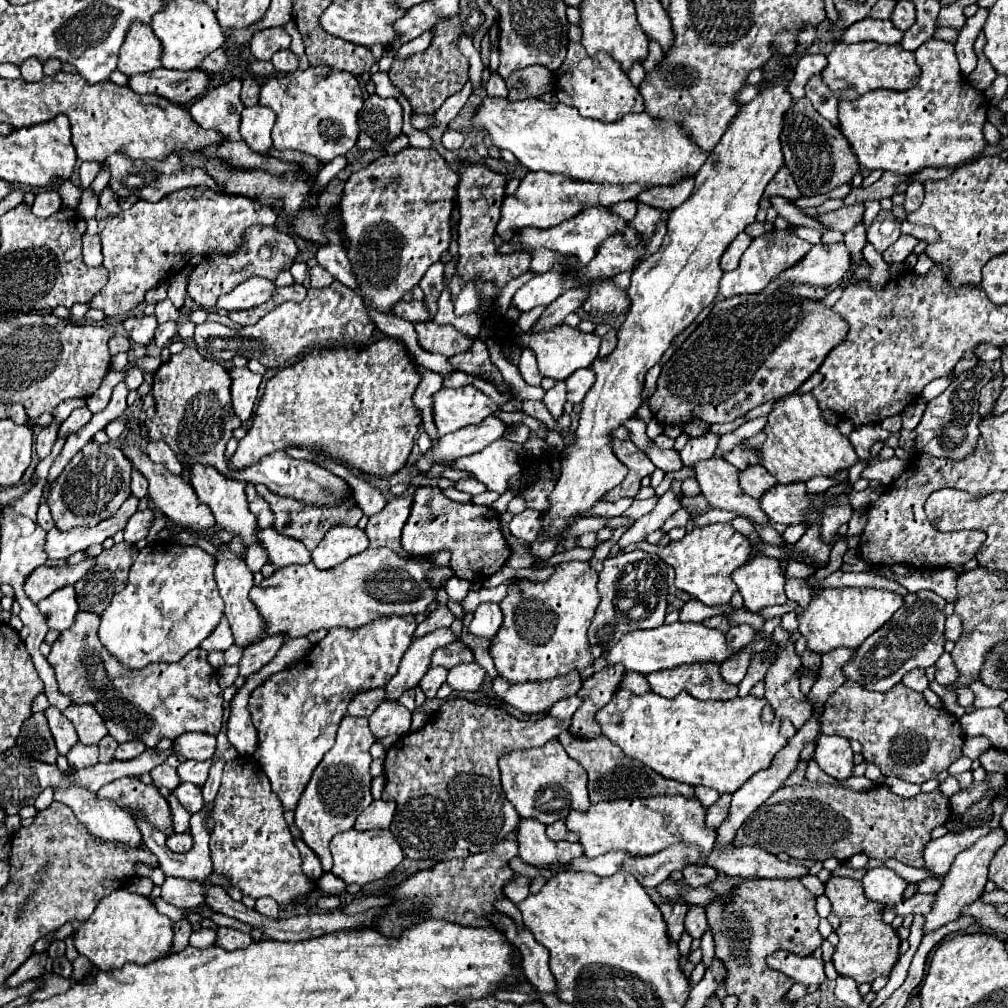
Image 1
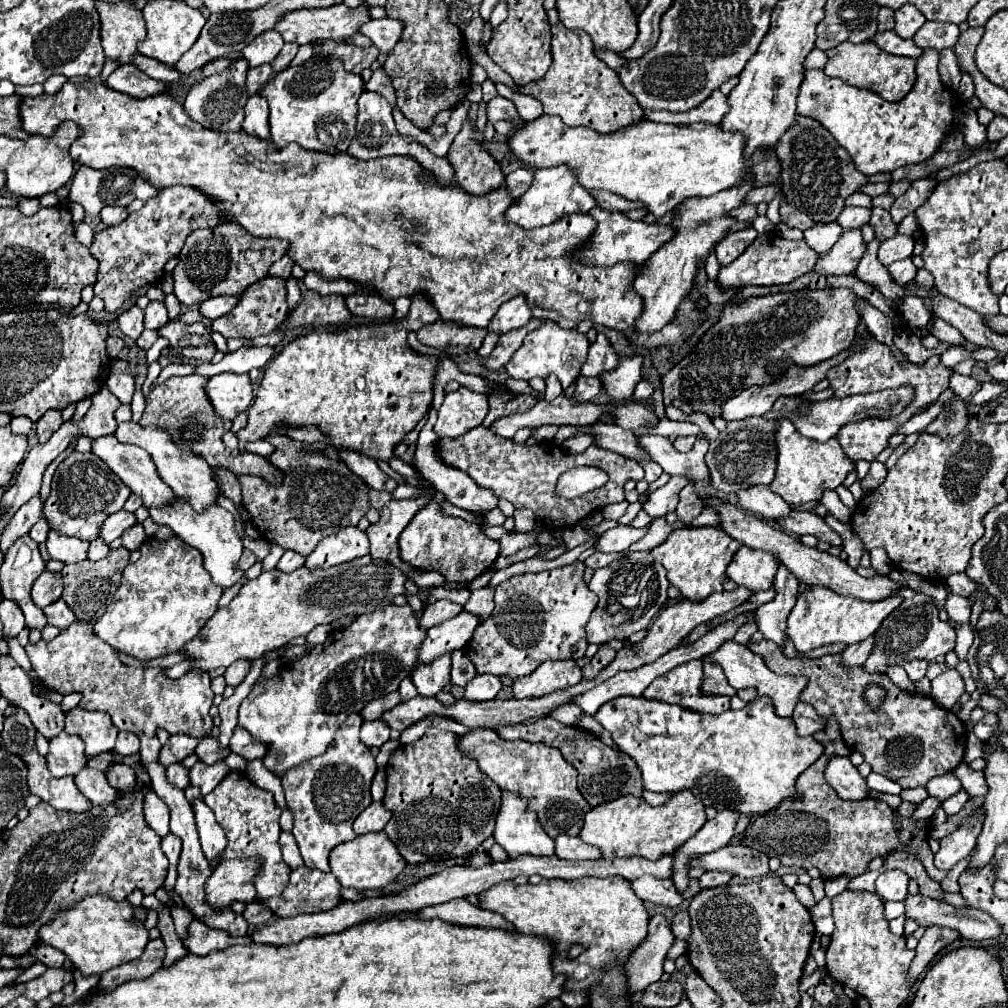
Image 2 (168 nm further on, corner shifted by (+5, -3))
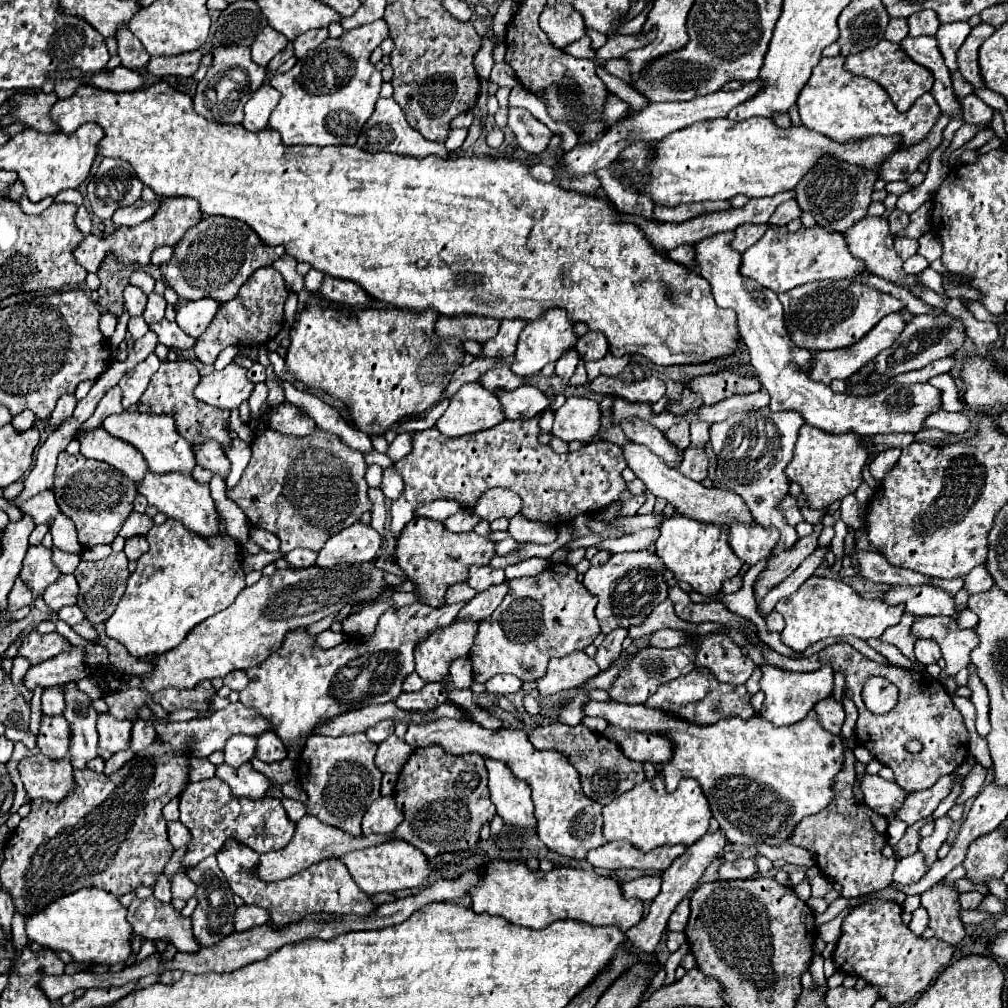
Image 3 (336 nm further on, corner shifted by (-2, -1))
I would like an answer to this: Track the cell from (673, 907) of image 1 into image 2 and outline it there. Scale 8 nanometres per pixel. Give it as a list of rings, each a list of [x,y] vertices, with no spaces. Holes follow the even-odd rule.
[[[654,915],[648,925],[646,939],[636,947],[636,951],[628,957],[624,965],[624,979],[628,993],[644,991],[648,985],[660,979],[662,963],[666,959],[666,951],[674,943],[670,925],[664,915]]]

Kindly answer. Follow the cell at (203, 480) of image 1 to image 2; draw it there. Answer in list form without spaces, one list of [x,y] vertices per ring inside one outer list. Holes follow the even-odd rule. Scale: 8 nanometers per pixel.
[[[126,421],[126,423],[118,423],[116,431],[114,431],[116,439],[120,443],[132,443],[132,445],[138,445],[142,449],[146,449],[158,469],[158,475],[160,479],[178,495],[178,497],[186,497],[188,503],[200,511],[204,509],[206,505],[214,503],[216,499],[216,493],[220,493],[216,481],[212,479],[212,467],[202,459],[198,457],[196,453],[192,453],[190,449],[180,449],[176,447],[176,443],[170,439],[168,431],[162,429],[162,427],[156,427],[156,425],[148,425],[148,427],[142,427],[140,423],[134,423],[134,421]]]

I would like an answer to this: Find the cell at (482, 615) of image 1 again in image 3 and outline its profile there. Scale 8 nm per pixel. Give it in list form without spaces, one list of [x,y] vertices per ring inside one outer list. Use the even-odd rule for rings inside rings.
[[[489,565],[485,567],[471,567],[469,569],[469,587],[475,589],[477,593],[483,593],[487,591],[487,587],[493,587],[493,585],[499,585],[505,581],[505,573],[501,569],[491,569]]]

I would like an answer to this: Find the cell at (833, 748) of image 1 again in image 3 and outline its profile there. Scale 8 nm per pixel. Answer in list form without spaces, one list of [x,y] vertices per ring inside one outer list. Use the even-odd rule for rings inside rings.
[[[863,773],[859,777],[859,789],[863,793],[863,801],[881,815],[889,815],[891,809],[901,807],[903,799],[907,797],[907,793],[899,785],[869,773]]]

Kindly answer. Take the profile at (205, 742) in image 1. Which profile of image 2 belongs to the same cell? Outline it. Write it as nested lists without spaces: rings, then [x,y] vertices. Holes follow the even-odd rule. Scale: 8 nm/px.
[[[204,737],[200,741],[200,745],[196,747],[196,755],[200,757],[200,761],[204,761],[206,765],[214,765],[218,761],[224,761],[230,755],[230,747],[222,747],[214,737]]]

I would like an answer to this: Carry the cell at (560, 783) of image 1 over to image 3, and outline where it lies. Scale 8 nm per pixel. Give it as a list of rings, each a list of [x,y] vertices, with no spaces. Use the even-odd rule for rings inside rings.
[[[437,719],[433,723],[423,723],[423,725],[411,723],[405,733],[405,741],[413,749],[437,743],[451,755],[479,753],[483,757],[503,761],[517,779],[523,779],[531,785],[535,817],[539,821],[539,839],[545,843],[547,849],[565,855],[569,859],[585,859],[589,849],[595,849],[605,843],[601,835],[601,827],[603,827],[601,805],[591,801],[587,795],[583,795],[579,773],[575,771],[575,767],[567,763],[565,755],[559,755],[555,751],[535,749],[523,729],[501,727],[497,731],[491,731],[473,721]]]

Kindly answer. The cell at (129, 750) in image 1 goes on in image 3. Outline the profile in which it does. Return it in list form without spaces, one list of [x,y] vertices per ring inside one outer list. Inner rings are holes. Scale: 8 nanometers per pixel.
[[[139,719],[139,721],[133,723],[131,745],[129,745],[129,749],[131,749],[133,753],[143,751],[143,749],[147,749],[155,739],[157,739],[157,733],[155,733],[153,725],[147,723],[147,721],[141,721],[141,719]]]

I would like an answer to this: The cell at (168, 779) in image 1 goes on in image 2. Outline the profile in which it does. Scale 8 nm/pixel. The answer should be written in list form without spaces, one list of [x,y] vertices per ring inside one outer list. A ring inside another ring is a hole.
[[[176,763],[176,765],[166,767],[166,775],[168,775],[168,781],[172,781],[178,789],[186,789],[190,785],[188,767],[184,767],[182,763]]]

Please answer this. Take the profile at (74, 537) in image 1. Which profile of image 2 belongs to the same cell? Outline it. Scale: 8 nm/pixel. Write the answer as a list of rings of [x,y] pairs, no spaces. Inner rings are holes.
[[[120,511],[120,513],[114,513],[114,515],[110,515],[106,521],[104,521],[104,525],[102,525],[102,539],[106,541],[106,543],[112,543],[114,539],[118,539],[122,533],[124,533],[124,529],[130,529],[130,527],[134,527],[138,521],[136,521],[136,515],[134,513],[128,513],[128,511]]]

